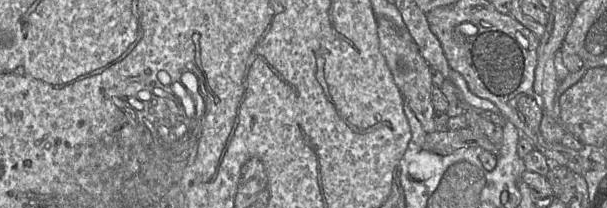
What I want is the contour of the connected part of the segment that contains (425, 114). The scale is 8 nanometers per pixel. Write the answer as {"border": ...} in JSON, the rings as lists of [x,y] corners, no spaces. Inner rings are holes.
{"border":[[[376,17],[376,22],[380,52],[386,59],[387,65],[393,75],[395,84],[402,94],[404,102],[412,109],[426,133],[437,131],[433,119],[436,110],[433,107],[431,99],[433,86],[431,67],[420,54],[415,41],[406,40],[401,30],[393,21],[386,17]]]}

